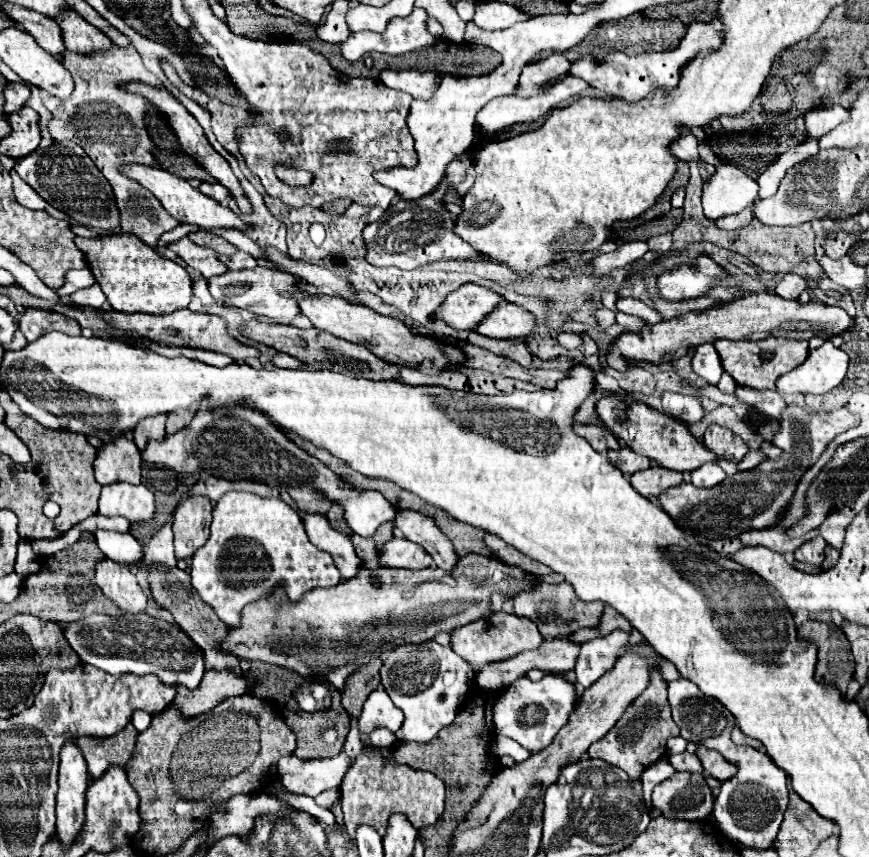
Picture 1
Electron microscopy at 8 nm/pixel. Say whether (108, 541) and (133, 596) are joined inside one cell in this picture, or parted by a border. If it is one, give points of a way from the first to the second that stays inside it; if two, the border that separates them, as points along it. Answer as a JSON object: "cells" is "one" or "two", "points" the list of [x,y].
{"cells":"two","points":[[105,557],[109,558],[110,560],[113,560],[114,562],[120,564],[127,564],[128,566],[135,568]]}

